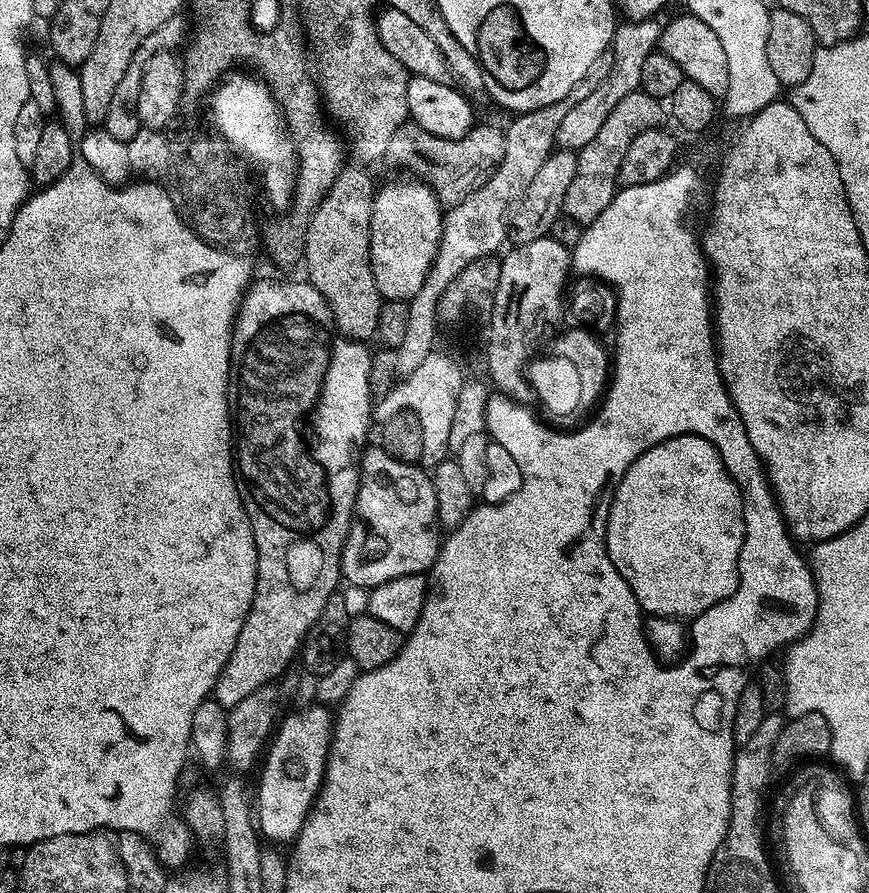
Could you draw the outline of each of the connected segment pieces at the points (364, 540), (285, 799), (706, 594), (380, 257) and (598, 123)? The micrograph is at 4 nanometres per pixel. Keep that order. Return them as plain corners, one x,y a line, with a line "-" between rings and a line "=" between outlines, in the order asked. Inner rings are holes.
380,446
359,457
360,489
356,510
340,559
343,579
349,585
374,589
390,578
424,574
438,558
442,529
436,519
432,477
415,463
399,461
=
311,707
285,720
283,717
274,738
276,748
267,749
268,774
263,778
260,790
260,816
258,812
258,828
265,837
294,838
298,835
301,824
306,822
309,807
316,800
317,791
324,782
326,749
332,743
334,716
327,707
=
675,436
646,450
646,454
639,456
630,466
630,470
626,470
626,474
622,474
622,482
618,482
612,505
608,511
608,525
604,541
606,550
610,554
610,562
614,562
614,570
618,570
618,574
622,574
622,578
626,578
626,586
630,586
641,609
653,617
683,618
682,616
688,616
687,618
695,618
701,616
706,610
710,610
710,606
730,598
730,594
734,594
740,581
738,562
744,541
744,503
740,487
737,486
736,479
726,470
718,449
701,436
=
419,182
388,184
372,198
370,214
370,266
384,300
414,298
430,274
442,238
444,212
434,193
=
659,19
639,20
637,22
620,22
617,23
616,33
612,35
611,51
614,54
614,70
606,74
606,82
598,86
598,90
590,93
578,106
572,107
558,126
556,135
557,145
564,150
579,150
586,146
598,135
598,130
604,123
610,110
626,98
626,94
637,91
642,82
642,65
645,64
646,58
654,51
657,51
662,24

